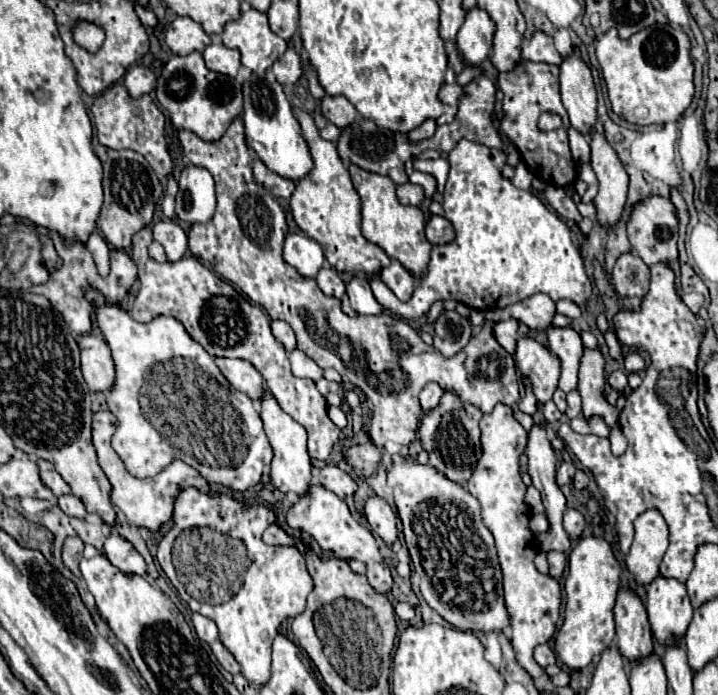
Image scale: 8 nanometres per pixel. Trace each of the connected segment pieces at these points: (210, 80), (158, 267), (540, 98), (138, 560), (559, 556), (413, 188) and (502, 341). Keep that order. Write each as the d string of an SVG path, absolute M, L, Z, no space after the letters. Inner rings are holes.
M197 51L187 57L173 55L159 73L159 85L155 93L157 93L157 101L169 111L175 129L193 131L197 137L205 141L221 139L229 123L241 117L243 113L241 83L237 83L233 77L209 71L205 67L203 55Z
M145 227L135 235L131 259L139 267L141 289L135 297L131 317L139 323L149 323L159 315L175 317L183 323L185 331L205 347L211 357L229 357L229 359L245 359L249 361L263 377L269 393L275 397L279 407L291 415L297 423L301 423L309 433L309 455L311 459L325 461L339 439L339 427L327 417L325 397L317 391L311 379L297 379L289 367L289 355L281 343L271 333L269 317L259 307L247 301L241 293L237 293L231 283L219 279L213 271L209 271L203 263L199 263L193 255L183 257L175 263L165 261L157 263L147 255L147 245L151 243L151 229Z
M523 59L513 71L499 75L497 87L503 93L501 131L515 143L517 151L521 153L521 159L527 163L527 167L533 171L537 179L557 187L571 187L577 181L579 173L569 153L569 139L567 139L569 117L565 113L565 107L559 95L559 67ZM543 111L557 113L563 119L563 125L551 133L539 131L537 119Z
M111 533L103 543L103 555L125 575L145 575L147 563L135 551L135 547L121 537L119 533Z
M551 551L549 553L549 577L553 579L559 579L563 575L563 569L565 569L565 555L563 553L557 553L557 551Z
M405 183L397 187L397 197L401 205L421 205L423 201L423 189L413 183Z
M507 319L507 321L499 321L493 329L495 333L495 339L499 341L499 345L507 351L507 353L515 353L515 347L517 347L517 335L519 331L519 321L517 319Z

